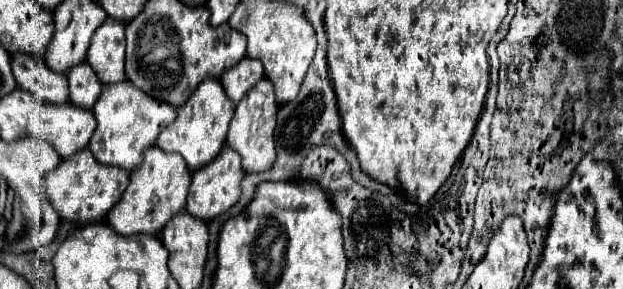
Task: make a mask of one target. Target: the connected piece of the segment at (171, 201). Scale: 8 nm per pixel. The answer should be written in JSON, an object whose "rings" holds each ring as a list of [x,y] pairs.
{"rings":[[[151,146],[143,152],[143,164],[131,172],[129,186],[123,192],[123,198],[109,210],[109,226],[123,236],[131,234],[157,234],[167,220],[185,208],[187,188],[191,184],[191,172],[179,154],[165,154],[157,146]]]}

